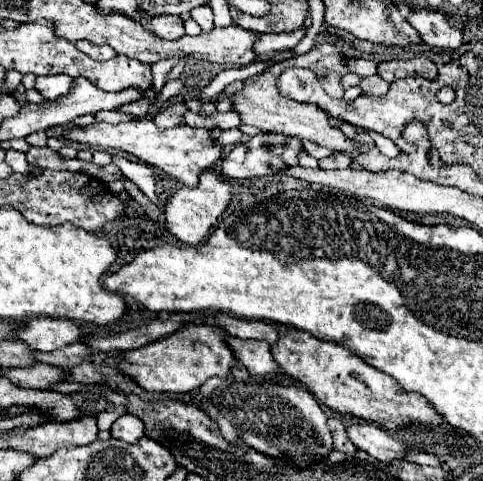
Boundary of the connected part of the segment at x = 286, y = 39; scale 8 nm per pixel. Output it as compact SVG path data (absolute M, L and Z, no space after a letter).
M304 27L300 31L292 31L292 33L262 33L262 35L258 35L252 49L258 59L268 59L276 51L294 49L296 43L304 37L304 33L306 33Z

